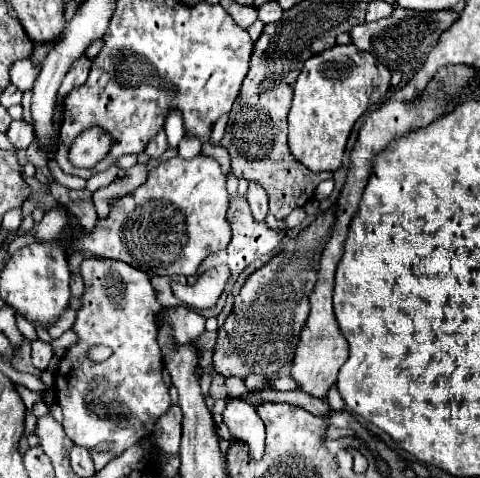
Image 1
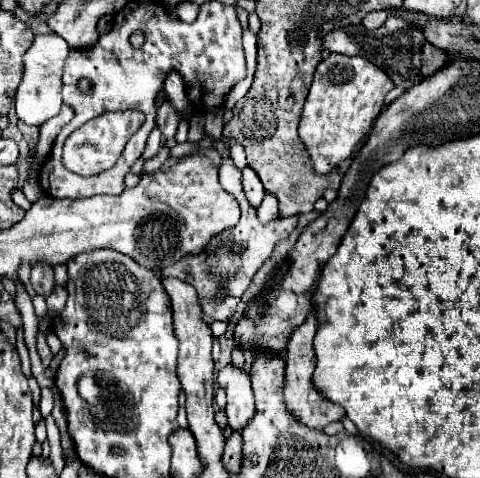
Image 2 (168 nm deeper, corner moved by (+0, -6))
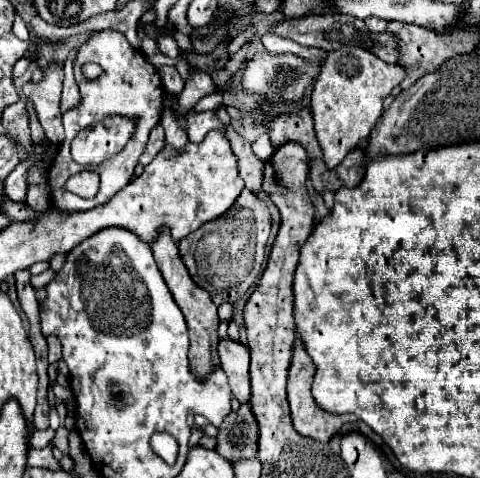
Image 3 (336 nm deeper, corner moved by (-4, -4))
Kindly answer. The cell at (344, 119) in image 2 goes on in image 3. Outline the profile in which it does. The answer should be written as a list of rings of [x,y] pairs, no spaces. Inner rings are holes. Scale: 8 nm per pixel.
[[[342,45],[330,51],[322,63],[322,73],[314,83],[312,91],[312,117],[318,143],[324,151],[324,161],[332,169],[336,167],[358,143],[368,137],[376,121],[382,115],[382,101],[392,93],[394,87],[404,79],[404,67],[398,63],[386,63],[374,53],[362,47]]]

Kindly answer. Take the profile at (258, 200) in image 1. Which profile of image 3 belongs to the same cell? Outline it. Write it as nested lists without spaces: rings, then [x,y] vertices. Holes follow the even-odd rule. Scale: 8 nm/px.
[[[226,125],[224,127],[226,131],[226,137],[230,139],[232,143],[232,149],[236,151],[236,157],[238,157],[238,171],[240,171],[240,177],[244,179],[246,187],[250,191],[260,191],[260,173],[264,169],[264,161],[260,161],[254,153],[252,153],[252,147],[248,141],[244,141],[236,129],[232,125]]]

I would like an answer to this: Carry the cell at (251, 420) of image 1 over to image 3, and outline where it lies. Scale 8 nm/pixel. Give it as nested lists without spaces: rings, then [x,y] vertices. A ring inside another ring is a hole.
[[[228,335],[220,339],[218,343],[218,355],[220,355],[220,365],[228,375],[230,389],[234,397],[244,403],[250,399],[250,385],[248,385],[248,367],[250,367],[250,353],[248,347],[230,339]]]

